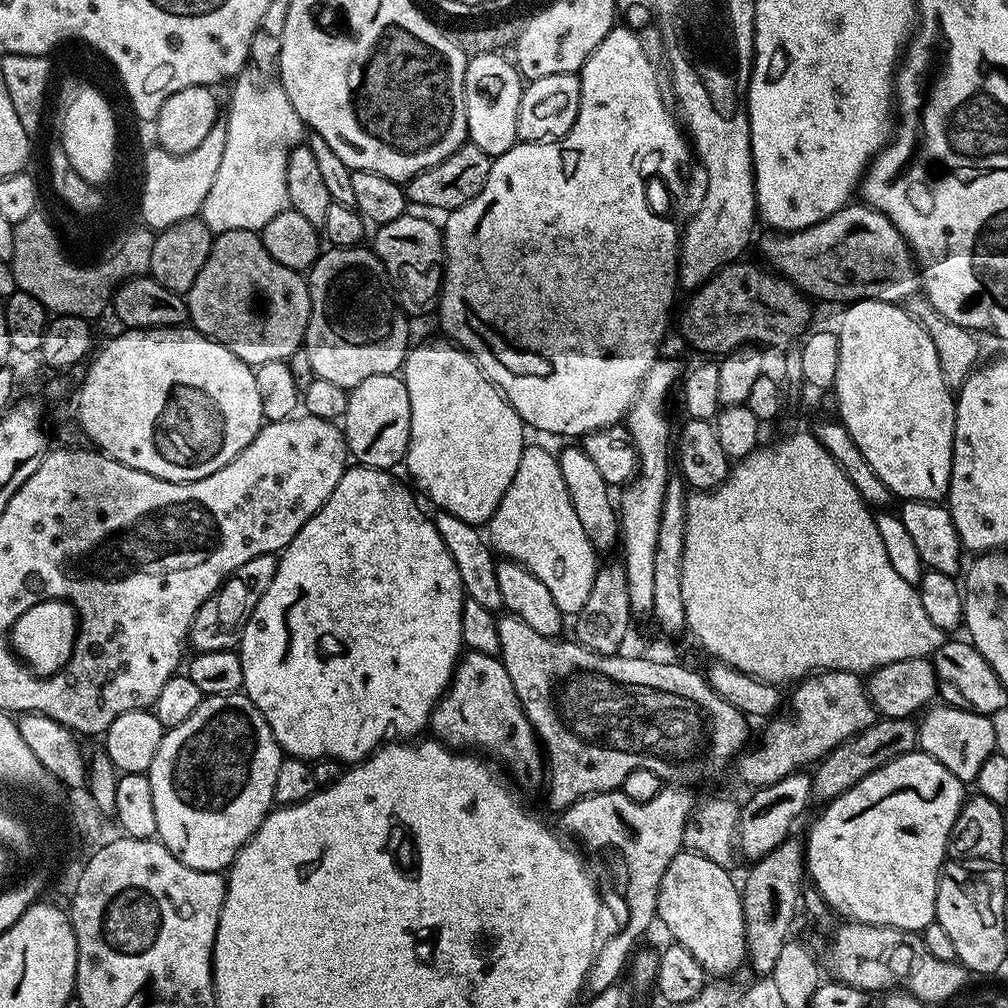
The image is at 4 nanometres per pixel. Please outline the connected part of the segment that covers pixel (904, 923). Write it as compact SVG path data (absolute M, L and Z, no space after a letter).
M917 750L907 752L890 762L886 762L886 766L874 770L874 774L866 774L866 778L858 781L853 788L846 790L838 798L827 801L821 807L824 809L817 814L816 821L813 822L812 829L808 832L808 840L806 839L806 872L811 883L815 885L817 891L820 892L822 898L837 917L857 924L886 926L887 928L897 928L903 932L915 932L917 934L923 933L926 926L934 923L938 878L940 877L940 869L944 867L948 856L950 830L954 826L954 822L960 813L960 807L964 805L966 799L964 788L966 788L965 781L954 778L954 774L950 774L950 770L946 770L946 766L942 766L942 762L938 762L924 752Z

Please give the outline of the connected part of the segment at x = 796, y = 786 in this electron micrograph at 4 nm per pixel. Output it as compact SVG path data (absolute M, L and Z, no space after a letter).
M804 770L793 772L770 786L755 789L751 794L753 796L743 801L740 810L738 852L741 857L749 856L749 861L755 862L793 835L796 819L807 810L808 800L813 799L812 778Z

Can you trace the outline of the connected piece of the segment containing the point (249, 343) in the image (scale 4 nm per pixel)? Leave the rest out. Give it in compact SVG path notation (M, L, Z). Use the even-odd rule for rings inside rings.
M220 232L198 278L186 288L191 327L217 340L250 365L289 360L304 343L312 303L308 281L301 273L274 262L257 233Z

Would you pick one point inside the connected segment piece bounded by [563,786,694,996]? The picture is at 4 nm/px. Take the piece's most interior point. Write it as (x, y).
(639, 839)

